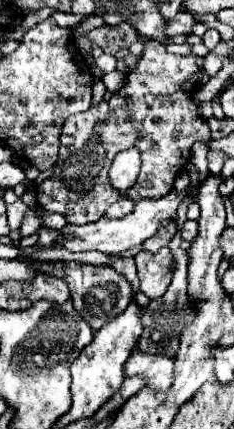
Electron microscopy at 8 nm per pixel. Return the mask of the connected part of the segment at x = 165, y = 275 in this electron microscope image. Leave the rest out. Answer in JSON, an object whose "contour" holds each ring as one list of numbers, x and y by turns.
{"contour":[[169,247,157,251,157,253,149,253,149,251,139,251,135,255,135,265,137,265,137,275,141,281,141,291,149,297,149,299,157,299,161,297,169,283,171,283,171,263,173,261,173,253]]}

